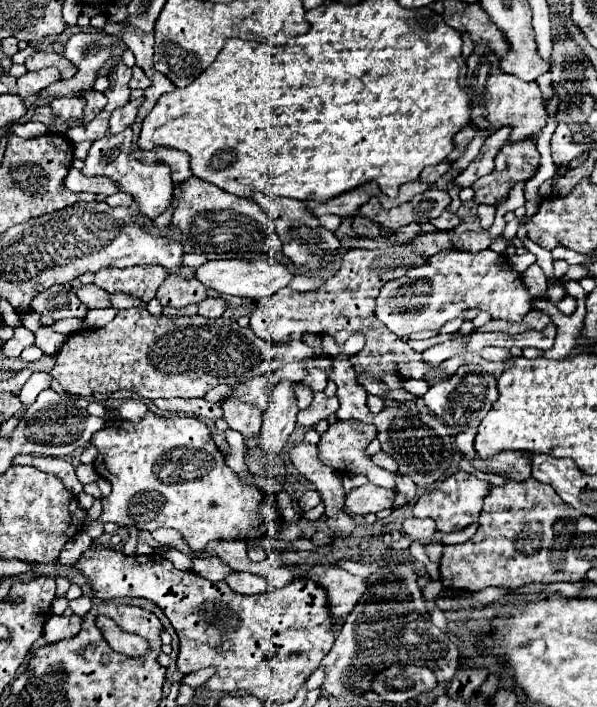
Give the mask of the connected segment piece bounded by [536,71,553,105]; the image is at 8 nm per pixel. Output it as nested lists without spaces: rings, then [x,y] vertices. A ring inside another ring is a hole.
[[[548,71],[540,75],[536,80],[537,84],[539,84],[539,87],[541,88],[543,98],[545,98],[545,104],[547,105],[553,95],[552,91],[549,91],[549,86],[551,85],[551,82],[552,82],[551,78],[552,78],[551,72]]]

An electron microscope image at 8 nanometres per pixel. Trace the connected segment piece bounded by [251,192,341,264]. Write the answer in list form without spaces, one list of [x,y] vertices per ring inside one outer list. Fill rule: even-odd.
[[[253,192],[251,194],[251,200],[255,204],[259,204],[273,220],[275,224],[275,230],[277,230],[277,236],[281,238],[283,242],[283,254],[295,262],[295,264],[309,264],[309,252],[315,252],[315,254],[323,254],[323,252],[335,252],[341,244],[337,240],[337,236],[329,230],[325,230],[315,216],[311,216],[305,208],[303,202],[299,200],[291,200],[291,198],[269,198],[265,196],[263,192]]]

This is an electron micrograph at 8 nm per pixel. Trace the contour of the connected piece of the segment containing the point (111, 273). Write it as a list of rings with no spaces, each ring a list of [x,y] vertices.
[[[131,266],[131,268],[101,268],[95,274],[95,284],[107,292],[123,292],[149,302],[155,298],[159,284],[169,276],[163,266]]]

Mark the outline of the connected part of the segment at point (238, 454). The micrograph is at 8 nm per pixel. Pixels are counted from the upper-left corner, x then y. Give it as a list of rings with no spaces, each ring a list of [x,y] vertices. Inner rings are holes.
[[[227,428],[225,430],[225,438],[229,442],[229,454],[227,454],[227,464],[237,472],[237,474],[243,474],[247,472],[247,462],[245,462],[245,446],[243,446],[243,436],[233,430],[233,428]]]

